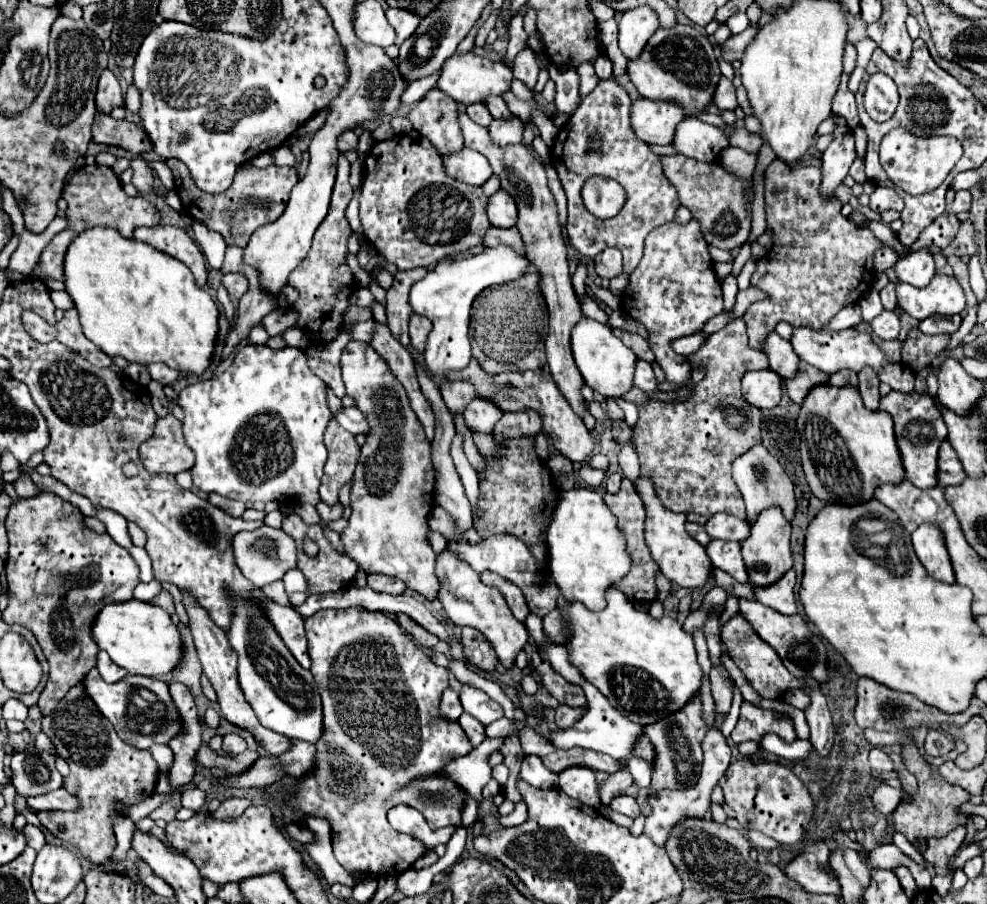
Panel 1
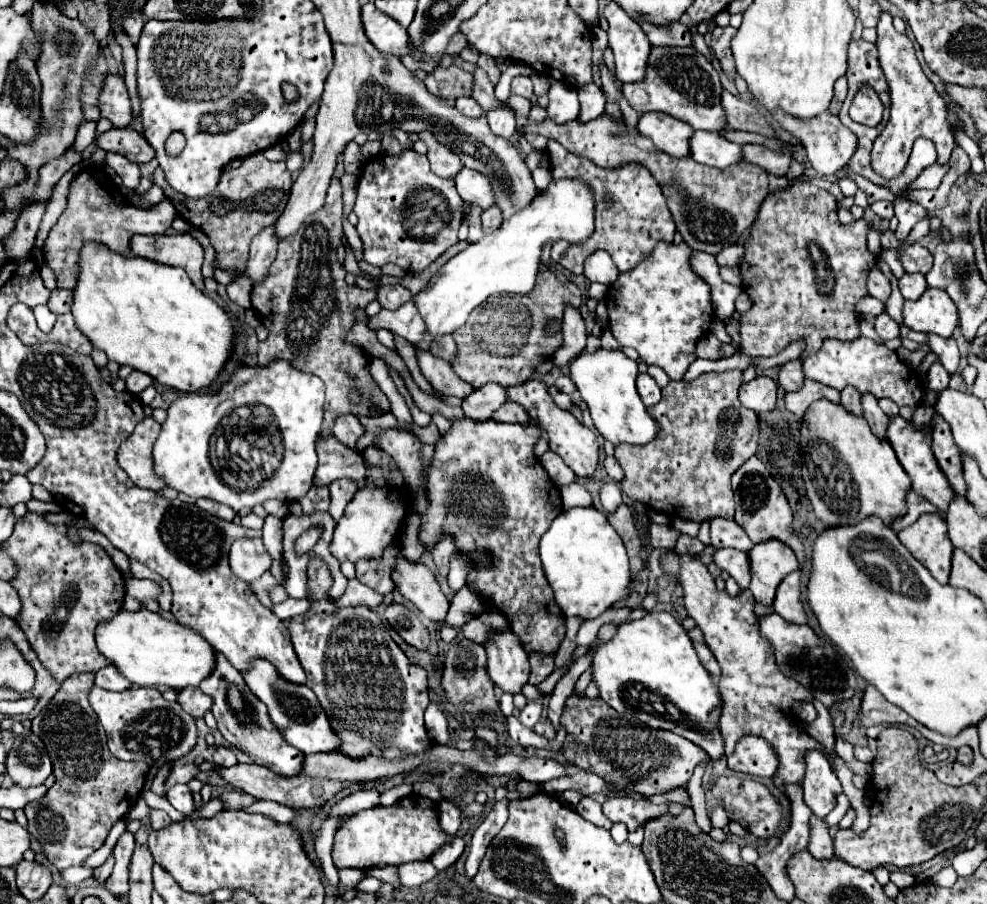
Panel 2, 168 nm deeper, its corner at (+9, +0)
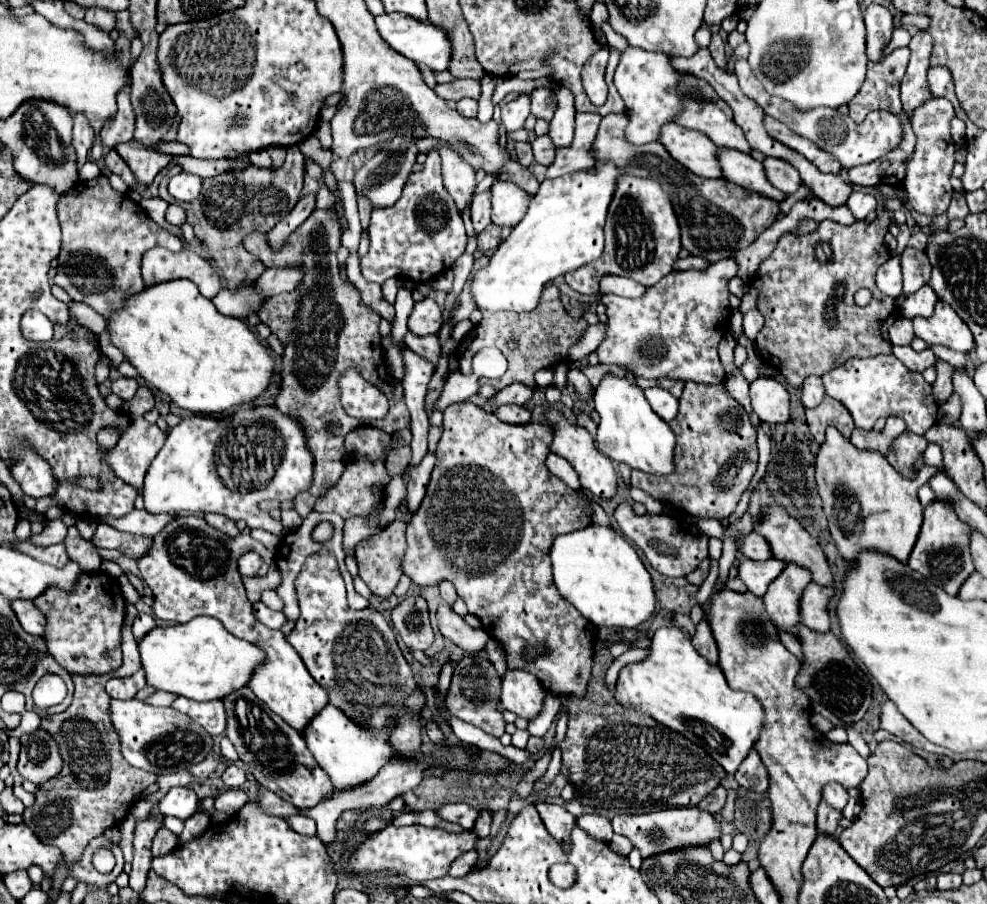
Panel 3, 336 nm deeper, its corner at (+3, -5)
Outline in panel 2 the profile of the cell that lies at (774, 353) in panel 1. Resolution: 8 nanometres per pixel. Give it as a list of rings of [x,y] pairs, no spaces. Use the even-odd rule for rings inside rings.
[[[793,359],[793,361],[787,361],[783,365],[779,365],[779,385],[785,389],[785,391],[797,391],[803,383],[803,369],[801,369],[801,361],[799,359]]]

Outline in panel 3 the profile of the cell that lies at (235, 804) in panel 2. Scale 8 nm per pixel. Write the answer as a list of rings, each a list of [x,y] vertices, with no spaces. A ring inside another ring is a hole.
[[[261,790],[259,796],[257,796],[257,802],[261,802],[261,808],[273,816],[283,816],[283,818],[289,818],[289,816],[295,816],[299,814],[297,808],[293,808],[293,804],[285,802],[283,798],[279,798],[277,794],[269,792],[269,790]]]

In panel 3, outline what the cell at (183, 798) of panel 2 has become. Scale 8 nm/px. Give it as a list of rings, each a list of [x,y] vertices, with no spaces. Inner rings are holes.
[[[171,788],[161,800],[159,800],[159,812],[163,816],[175,816],[181,820],[187,820],[197,810],[197,796],[191,788]]]

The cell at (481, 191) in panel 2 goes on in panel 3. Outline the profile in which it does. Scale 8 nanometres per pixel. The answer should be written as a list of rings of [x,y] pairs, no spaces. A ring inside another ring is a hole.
[[[495,180],[493,194],[493,222],[501,228],[515,228],[529,208],[529,194],[511,182]]]

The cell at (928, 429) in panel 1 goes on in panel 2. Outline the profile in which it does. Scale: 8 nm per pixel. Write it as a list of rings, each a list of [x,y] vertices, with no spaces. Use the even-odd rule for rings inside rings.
[[[895,415],[889,419],[889,427],[887,427],[887,439],[891,443],[891,447],[897,453],[899,463],[903,465],[905,473],[911,477],[911,489],[915,493],[919,493],[921,497],[925,497],[927,501],[931,501],[935,507],[939,507],[939,511],[947,511],[947,505],[951,501],[951,497],[955,495],[951,485],[947,483],[943,471],[939,469],[933,451],[931,451],[931,427],[923,425],[923,427],[915,427],[913,421],[903,419],[901,415]]]

